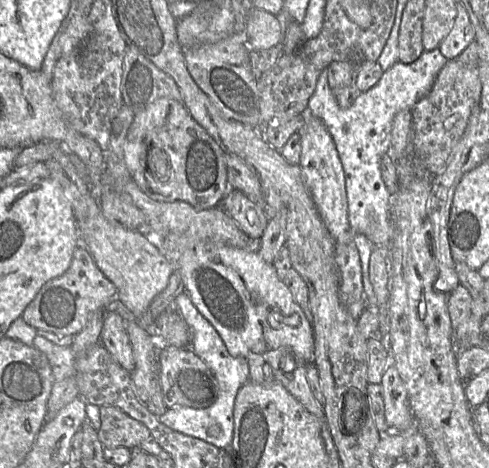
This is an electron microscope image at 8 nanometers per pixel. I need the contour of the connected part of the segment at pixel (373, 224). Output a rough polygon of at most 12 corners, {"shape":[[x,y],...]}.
{"shape":[[439,48],[398,61],[341,108],[324,69],[306,114],[342,164],[352,234],[393,239],[380,161],[395,115],[447,63]]}

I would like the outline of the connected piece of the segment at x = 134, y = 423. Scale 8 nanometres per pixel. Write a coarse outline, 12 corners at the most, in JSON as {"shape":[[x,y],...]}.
{"shape":[[101,406],[98,438],[104,448],[139,449],[152,439],[138,420]]}

